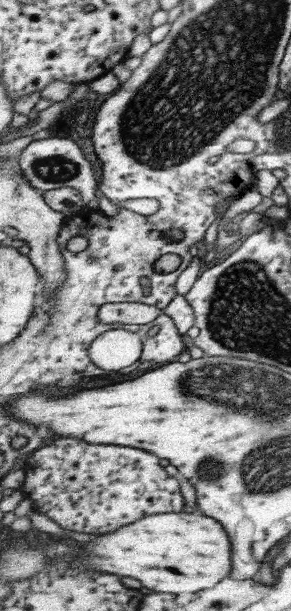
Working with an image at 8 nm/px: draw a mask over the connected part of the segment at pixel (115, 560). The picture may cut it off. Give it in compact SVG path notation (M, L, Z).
M151 514L134 524L127 524L114 532L100 534L86 550L86 564L90 570L102 570L120 576L138 578L154 592L200 592L214 588L232 572L232 544L224 526L204 514Z

